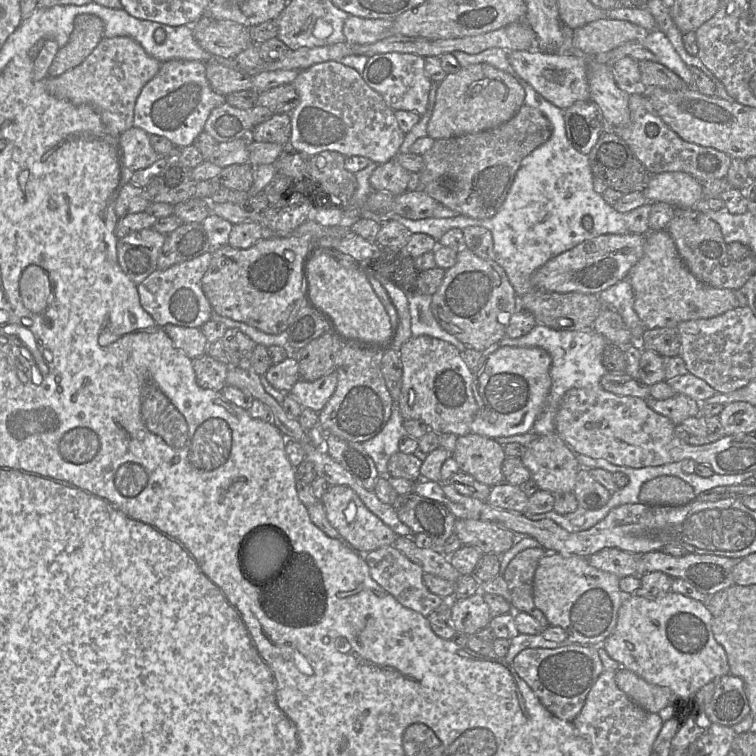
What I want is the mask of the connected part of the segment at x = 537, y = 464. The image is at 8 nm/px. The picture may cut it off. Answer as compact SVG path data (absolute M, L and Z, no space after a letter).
M556 433L537 436L521 457L539 490L574 492L580 464L576 453Z

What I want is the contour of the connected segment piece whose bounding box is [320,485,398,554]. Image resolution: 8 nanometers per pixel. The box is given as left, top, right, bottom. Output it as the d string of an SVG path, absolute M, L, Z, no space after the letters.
M330 486L320 501L324 506L329 523L360 554L366 554L384 546L392 546L398 537L391 528L364 505L358 495L348 486Z

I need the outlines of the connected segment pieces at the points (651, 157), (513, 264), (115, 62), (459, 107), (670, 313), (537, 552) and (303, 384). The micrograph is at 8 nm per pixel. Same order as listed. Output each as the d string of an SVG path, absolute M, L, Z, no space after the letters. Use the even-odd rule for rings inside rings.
M631 94L628 107L630 111L628 123L609 129L630 147L652 175L680 171L690 174L699 182L726 178L732 159L728 154L680 138L657 114L646 95Z
M535 91L530 92L530 98L529 98L529 104L528 106L531 106L533 108L538 109L541 113L543 113L548 120L550 121L550 123L552 124L552 135L551 137L541 146L539 146L538 148L536 148L535 150L533 150L528 156L526 156L522 162L521 165L518 169L518 171L516 172L515 178L513 180L513 183L510 187L510 190L508 192L508 195L503 203L503 205L501 206L501 208L499 209L499 211L492 217L492 218L487 218L487 219L474 219L474 218L470 218L464 215L460 215L458 214L458 212L449 209L443 205L437 205L437 207L435 208L434 212L433 212L433 217L432 218L426 218L426 219L421 219L421 220L410 220L410 219L406 219L403 218L393 212L390 213L386 213L384 215L379 215L376 213L373 213L371 211L369 211L368 209L366 209L365 207L365 202L367 197L369 196L369 194L372 193L372 188L370 186L370 182L369 179L372 175L372 173L375 171L376 167L378 166L376 163L370 163L365 169L357 172L356 175L356 180L357 180L357 188L356 191L353 195L353 197L351 198L350 201L350 205L349 206L343 206L343 207L349 207L349 208L353 208L356 209L359 213L359 217L362 218L367 218L367 219L372 219L378 223L383 223L385 221L389 221L389 220L395 220L398 221L399 223L401 223L403 226L405 226L411 233L415 234L415 233L423 233L423 234L427 234L429 236L431 236L435 241L438 241L448 230L452 229L452 228L458 228L463 230L464 228L468 227L468 226L481 226L486 228L487 230L489 230L491 232L492 235L492 239L493 239L493 250L494 250L494 261L503 268L503 270L505 271L509 282L511 283L511 285L513 286L515 293L517 295L517 297L524 295L525 293L531 291L533 289L533 286L531 285L530 282L530 277L533 274L534 271L536 271L538 268L540 268L542 265L544 265L547 261L549 261L550 259L558 256L559 254L575 247L576 245L580 244L581 242L585 241L585 240L589 240L592 238L595 238L597 236L600 235L605 235L605 234L625 234L628 233L628 228L626 225L626 221L625 221L625 216L623 213L620 213L618 211L616 211L614 209L613 206L609 205L608 203L605 202L605 200L602 198L602 195L598 194L597 192L594 191L593 189L593 178L594 175L592 174L590 165L589 165L589 159L588 159L588 155L582 154L579 151L577 151L574 146L570 143L570 141L568 140L567 136L566 136L566 131L565 131L565 124L564 124L564 111L560 109L559 107L555 106L554 104L552 104L551 102L549 102L548 100L546 100L545 98L537 98L537 94L535 93ZM584 216L590 216L592 218L593 221L593 226L591 228L591 230L586 230L583 225L582 225L582 218Z
M131 37L103 38L80 65L60 76L47 77L43 81L51 95L75 105L92 106L100 114L108 131L120 136L133 127L136 100L145 84L158 73L161 64Z
M486 63L462 67L438 84L427 135L436 141L495 128L510 120L524 105L524 99L523 87L510 74Z
M666 229L649 231L645 235L643 255L624 279L627 279L633 288L633 307L645 329L676 328L682 321L712 318L738 307L735 291L707 286L693 276L680 258L675 243Z
M542 547L521 551L511 560L502 576L511 594L513 611L530 614L543 629L550 625L544 613L534 604L533 581L539 560L544 556L546 551Z
M334 369L313 382L299 379L287 394L291 395L303 408L320 412L333 395L336 385L337 373Z

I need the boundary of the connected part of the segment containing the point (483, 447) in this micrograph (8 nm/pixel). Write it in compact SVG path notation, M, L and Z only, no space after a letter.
M474 433L460 436L452 457L461 472L482 484L493 487L504 482L502 464L506 456L503 446L492 438Z

